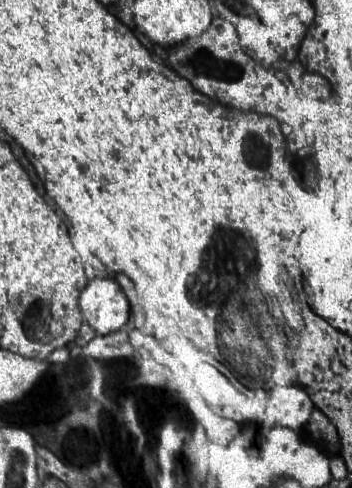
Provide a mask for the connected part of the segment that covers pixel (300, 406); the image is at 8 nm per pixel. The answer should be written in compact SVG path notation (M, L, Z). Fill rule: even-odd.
M275 387L271 389L263 425L265 427L291 427L293 431L301 431L313 413L313 401L303 387Z

